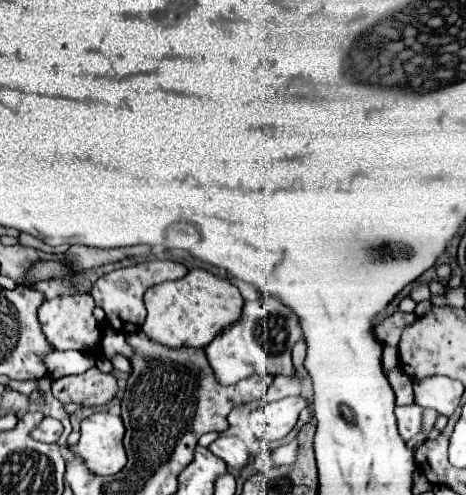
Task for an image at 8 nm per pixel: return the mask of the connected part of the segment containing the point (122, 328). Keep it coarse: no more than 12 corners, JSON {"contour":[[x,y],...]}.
{"contour":[[146,260],[104,274],[96,306],[122,334],[146,318],[144,292],[188,274],[172,260]]}

